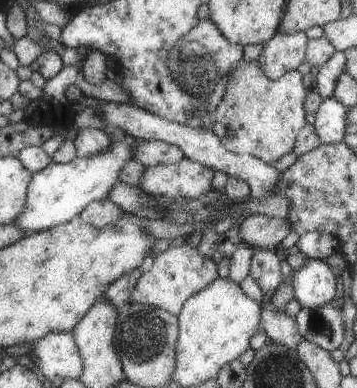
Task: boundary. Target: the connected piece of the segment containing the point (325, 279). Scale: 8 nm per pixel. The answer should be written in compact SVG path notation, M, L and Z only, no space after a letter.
M306 258L303 265L292 273L293 298L301 308L326 306L336 295L335 273L324 260Z

